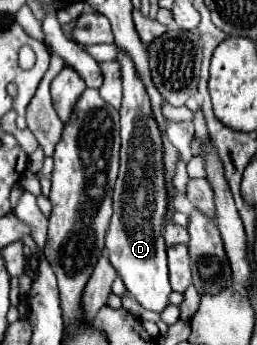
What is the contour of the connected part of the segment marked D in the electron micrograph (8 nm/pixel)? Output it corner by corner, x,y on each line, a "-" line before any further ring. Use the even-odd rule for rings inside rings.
117,47
115,61
121,65
123,103
121,103
121,169
113,193
113,217
105,237
105,251
121,275
127,291
151,311
161,313
169,303
167,247
163,229
167,225
167,185
163,173
163,139
155,117
151,117
151,101
135,73
135,65
123,49

